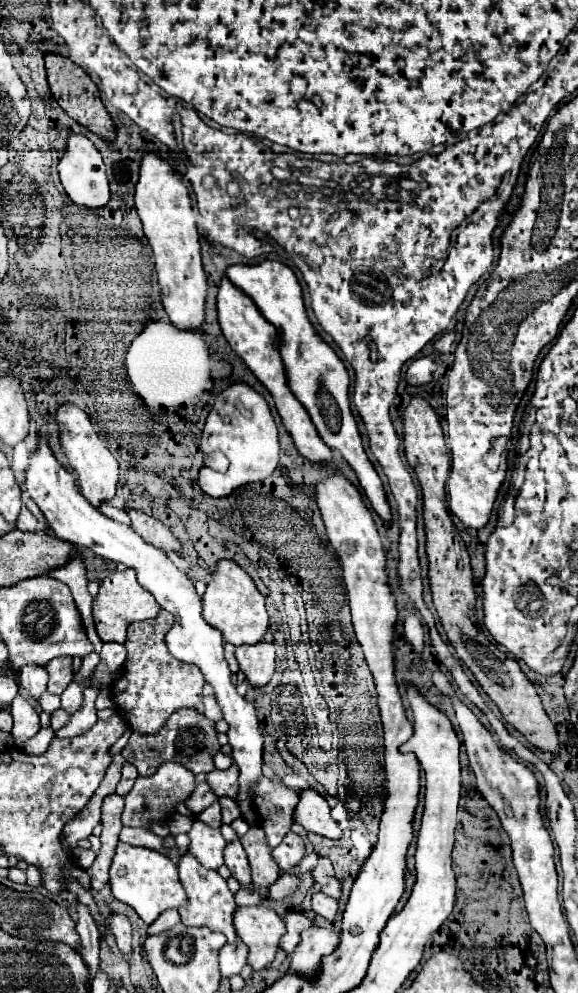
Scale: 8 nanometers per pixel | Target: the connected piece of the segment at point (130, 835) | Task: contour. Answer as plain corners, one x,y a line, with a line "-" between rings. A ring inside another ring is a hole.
124,827
120,831
120,841
124,843
130,843
130,845
140,845
140,847
148,847
148,849
154,849
154,851
160,851
166,855
166,849
162,847
164,839
146,831
146,829
134,829
134,827

